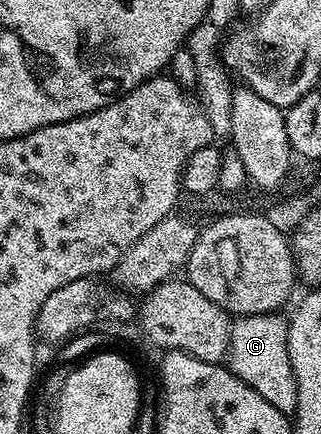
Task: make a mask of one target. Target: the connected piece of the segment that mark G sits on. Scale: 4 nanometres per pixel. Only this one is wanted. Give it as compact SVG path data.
M278 313L235 318L230 329L228 366L236 377L240 377L240 381L256 389L264 401L276 405L280 413L290 417L298 407L298 382L288 357L286 324L287 320Z

